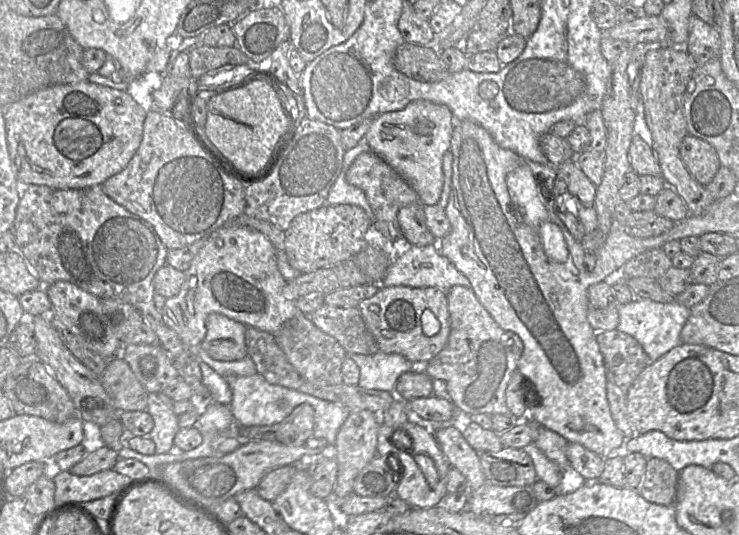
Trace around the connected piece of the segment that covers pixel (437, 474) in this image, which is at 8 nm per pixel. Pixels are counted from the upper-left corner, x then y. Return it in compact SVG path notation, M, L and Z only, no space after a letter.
M410 420L402 427L391 427L381 423L378 432L377 453L384 458L392 458L391 463L398 459L402 465L401 478L396 487L396 496L406 501L411 508L432 508L443 504L443 499L447 495L448 473L451 464L441 450L435 439L434 432L428 424L419 422L419 420Z

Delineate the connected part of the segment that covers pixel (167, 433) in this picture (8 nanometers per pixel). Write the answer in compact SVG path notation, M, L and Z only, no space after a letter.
M148 395L146 408L154 421L152 430L146 435L155 444L156 454L169 453L174 448L174 437L178 430L178 416L156 398Z

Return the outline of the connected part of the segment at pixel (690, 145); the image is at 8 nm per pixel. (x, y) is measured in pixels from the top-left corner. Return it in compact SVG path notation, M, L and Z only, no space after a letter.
M689 133L682 140L680 156L689 173L703 186L712 181L721 166L715 149Z

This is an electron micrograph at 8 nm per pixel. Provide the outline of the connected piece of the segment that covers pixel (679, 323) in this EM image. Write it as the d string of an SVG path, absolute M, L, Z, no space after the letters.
M634 298L618 307L619 323L616 330L635 338L651 361L656 361L675 346L681 344L680 333L690 315L690 309L674 301L660 303Z

